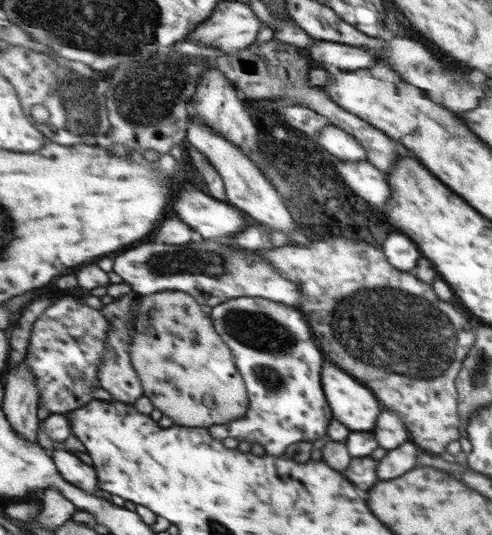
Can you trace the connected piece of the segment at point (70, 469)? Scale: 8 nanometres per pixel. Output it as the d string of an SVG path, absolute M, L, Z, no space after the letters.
M58 449L53 458L60 467L60 473L70 481L69 483L82 487L84 491L88 489L93 495L101 493L98 471L92 465L84 463L80 457L72 455L72 452L66 451L66 449Z

